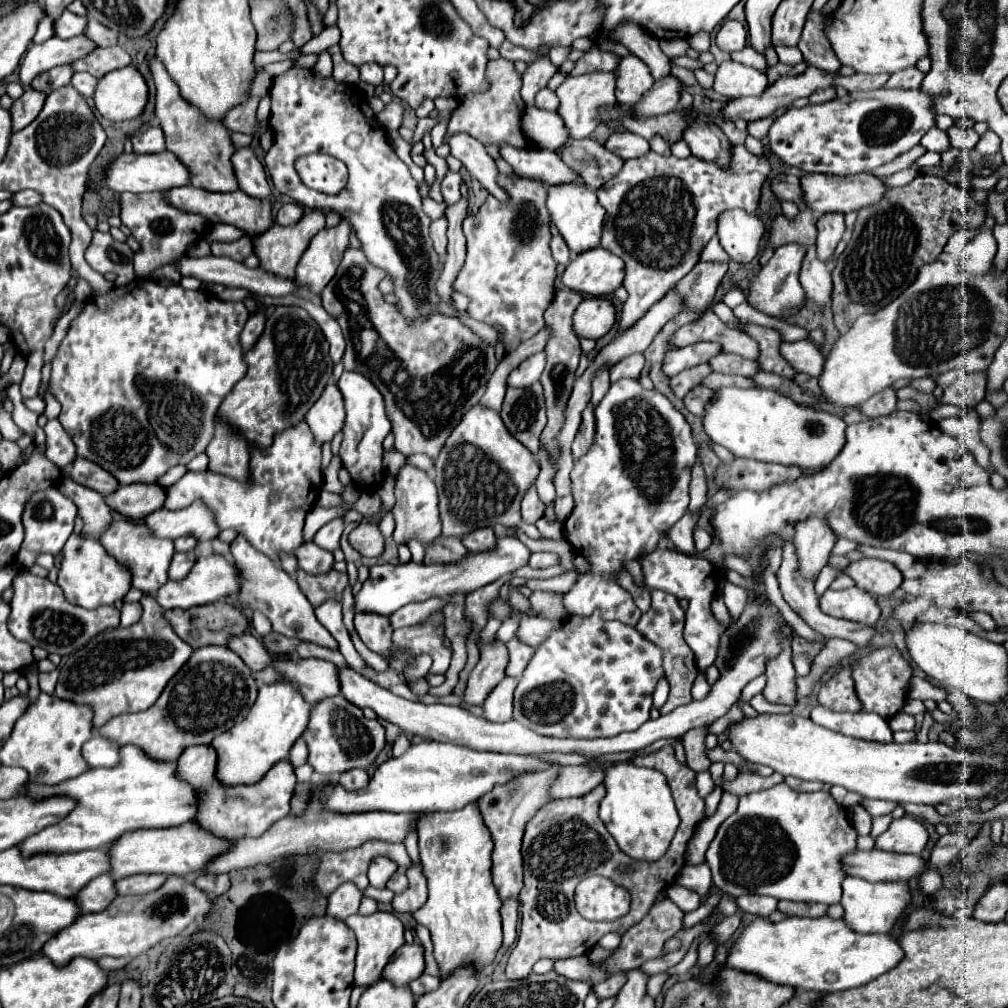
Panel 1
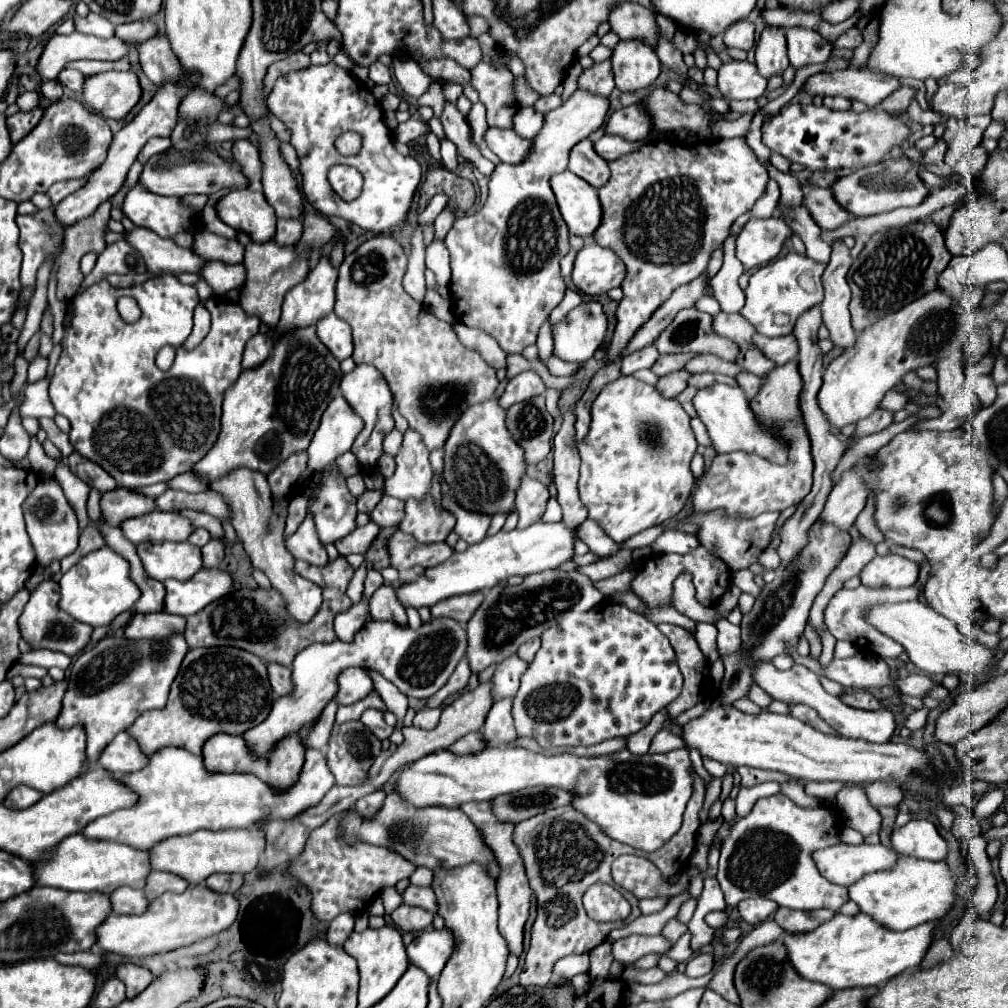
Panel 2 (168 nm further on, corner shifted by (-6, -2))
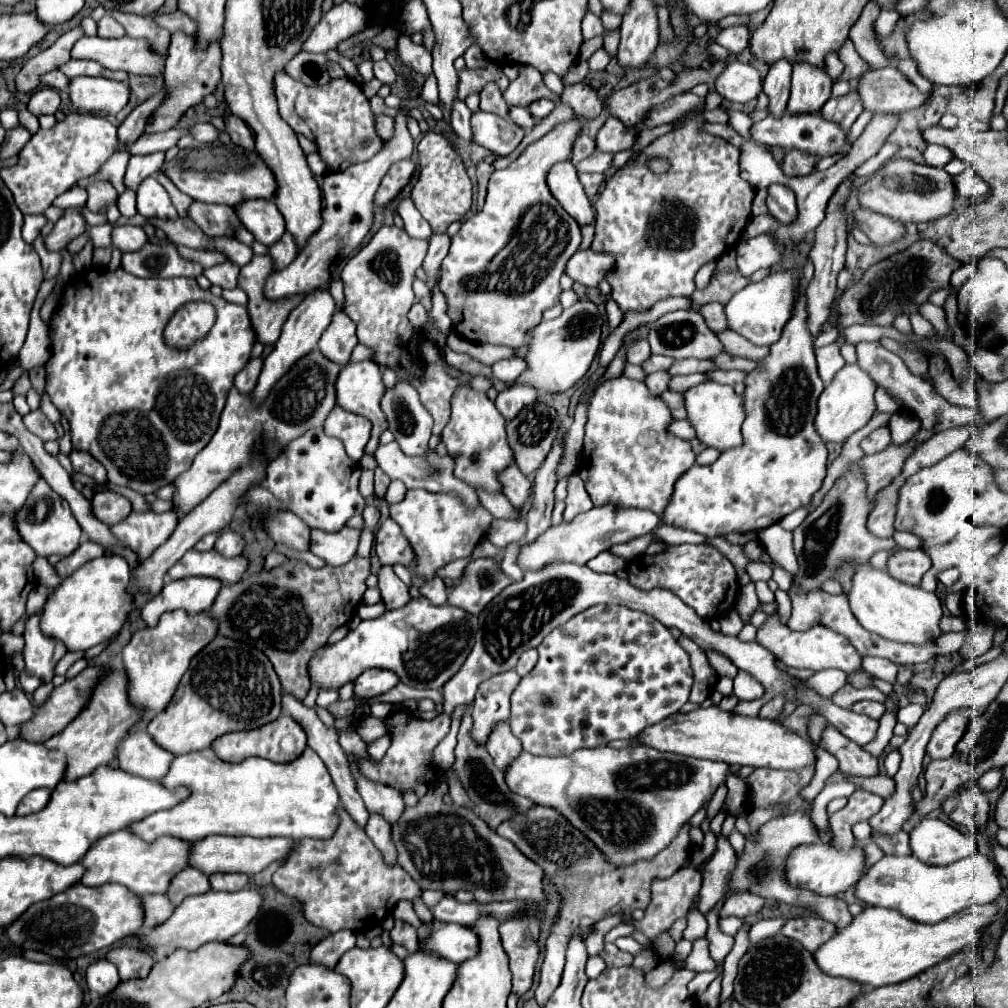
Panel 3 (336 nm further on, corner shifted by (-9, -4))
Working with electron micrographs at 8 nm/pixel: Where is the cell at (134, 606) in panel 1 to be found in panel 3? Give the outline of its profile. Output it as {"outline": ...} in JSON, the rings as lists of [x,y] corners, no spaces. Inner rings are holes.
{"outline":[[[184,610],[166,612],[160,616],[160,622],[154,628],[146,626],[146,628],[134,632],[132,640],[122,650],[122,662],[124,662],[126,674],[130,678],[128,694],[130,694],[132,704],[148,710],[148,712],[144,712],[144,718],[140,720],[140,724],[136,728],[144,728],[146,722],[150,722],[156,712],[164,710],[164,706],[170,702],[184,670],[188,670],[190,660],[214,638],[216,638],[216,622],[212,622],[212,618],[208,618],[208,612],[190,616]]]}

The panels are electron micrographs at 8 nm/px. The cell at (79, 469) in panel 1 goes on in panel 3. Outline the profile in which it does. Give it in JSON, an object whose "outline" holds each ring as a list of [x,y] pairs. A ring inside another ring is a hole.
{"outline":[[[72,450],[70,452],[70,460],[76,472],[82,472],[90,478],[94,478],[98,484],[106,482],[106,470],[104,466],[100,466],[100,462],[96,462],[96,458],[92,458],[88,452],[80,452],[80,450]]]}

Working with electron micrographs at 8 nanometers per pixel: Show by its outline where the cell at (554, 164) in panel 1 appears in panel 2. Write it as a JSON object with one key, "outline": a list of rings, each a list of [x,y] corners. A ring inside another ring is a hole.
{"outline":[[[487,128],[485,144],[507,164],[519,164],[531,148],[531,140],[521,138],[511,128]]]}

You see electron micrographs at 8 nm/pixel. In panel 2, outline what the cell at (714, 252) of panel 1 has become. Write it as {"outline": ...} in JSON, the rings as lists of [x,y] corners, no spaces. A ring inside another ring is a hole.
{"outline":[[[717,248],[717,250],[713,252],[713,256],[711,256],[711,262],[709,262],[707,270],[705,270],[705,276],[713,278],[713,276],[721,270],[721,266],[723,266],[723,248]]]}

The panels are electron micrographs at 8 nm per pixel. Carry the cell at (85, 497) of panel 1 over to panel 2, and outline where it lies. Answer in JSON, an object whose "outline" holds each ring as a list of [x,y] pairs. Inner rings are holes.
{"outline":[[[93,524],[93,528],[91,528],[91,526],[85,528],[85,530],[81,532],[79,548],[77,548],[71,556],[67,556],[67,558],[61,560],[61,572],[67,572],[81,556],[85,556],[85,554],[89,554],[89,552],[93,552],[93,550],[97,550],[97,548],[103,548],[103,546],[105,546],[105,540],[103,540],[101,534],[97,532],[97,526]]]}

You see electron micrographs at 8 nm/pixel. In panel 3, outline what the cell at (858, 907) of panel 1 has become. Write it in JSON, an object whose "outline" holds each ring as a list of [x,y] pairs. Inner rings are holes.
{"outline":[[[978,852],[948,866],[928,866],[914,856],[884,856],[856,884],[858,900],[868,906],[898,910],[902,916],[920,924],[936,924],[964,908],[990,904],[1000,892],[996,866]]]}

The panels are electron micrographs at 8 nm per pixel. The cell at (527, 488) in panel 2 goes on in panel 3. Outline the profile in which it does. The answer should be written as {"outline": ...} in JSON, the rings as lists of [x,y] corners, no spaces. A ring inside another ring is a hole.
{"outline":[[[512,464],[508,470],[504,470],[504,474],[500,474],[500,482],[504,486],[504,496],[512,502],[512,506],[524,508],[524,504],[528,502],[528,498],[532,494],[532,484],[520,472],[520,468],[516,464]]]}

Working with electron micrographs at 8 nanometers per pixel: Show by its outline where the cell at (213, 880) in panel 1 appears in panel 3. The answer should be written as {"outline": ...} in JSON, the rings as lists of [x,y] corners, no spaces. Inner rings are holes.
{"outline":[[[212,874],[210,884],[212,884],[212,890],[238,892],[248,886],[248,876],[246,874]]]}

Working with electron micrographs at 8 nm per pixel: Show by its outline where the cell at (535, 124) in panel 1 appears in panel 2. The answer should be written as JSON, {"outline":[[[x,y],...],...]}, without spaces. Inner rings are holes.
{"outline":[[[519,108],[513,116],[513,130],[523,138],[535,138],[543,126],[543,116],[535,108]]]}

